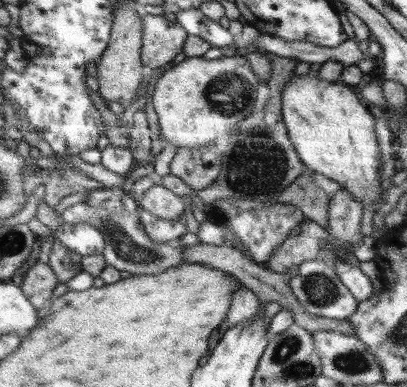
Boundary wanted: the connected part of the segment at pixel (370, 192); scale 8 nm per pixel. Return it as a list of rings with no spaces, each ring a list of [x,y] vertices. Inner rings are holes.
[[[310,74],[290,77],[282,89],[282,121],[286,124],[288,137],[293,143],[302,164],[324,177],[334,180],[356,202],[368,207],[380,201],[382,197],[382,183],[380,183],[380,149],[374,131],[374,117],[360,105],[358,97],[350,88],[342,89],[342,83],[328,83],[327,80]]]

